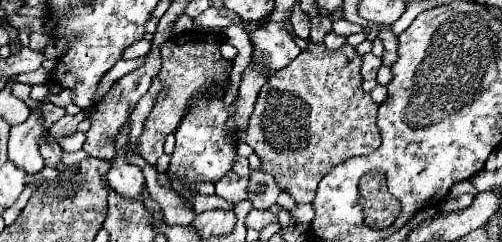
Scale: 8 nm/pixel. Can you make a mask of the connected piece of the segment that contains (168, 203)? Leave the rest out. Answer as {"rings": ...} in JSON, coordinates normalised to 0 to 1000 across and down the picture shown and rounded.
{"rings":[[[251,620],[251,628],[255,628],[255,661],[283,694],[287,736],[291,736],[291,769],[299,785],[299,810],[323,851],[323,884],[327,884],[331,934],[378,926],[390,901],[390,868],[386,860],[375,868],[375,851],[367,851],[367,818],[359,802],[351,802],[347,785],[319,777],[319,760],[311,744],[311,702],[295,669],[287,669],[287,653],[267,645],[259,620]]]}

